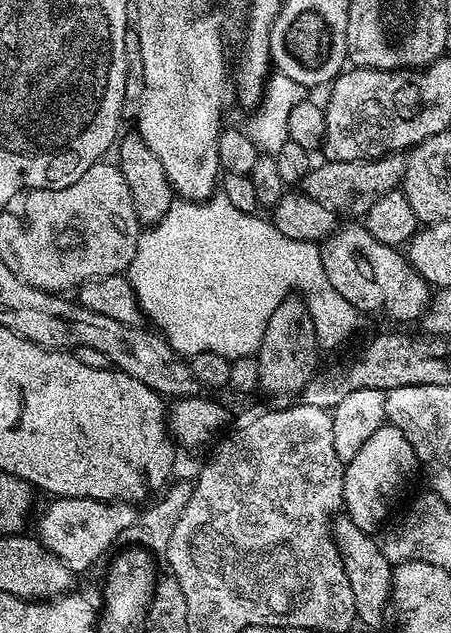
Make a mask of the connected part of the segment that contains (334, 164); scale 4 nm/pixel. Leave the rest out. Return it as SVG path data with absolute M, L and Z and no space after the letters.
M396 153L383 155L380 159L366 161L323 161L312 166L311 172L303 178L301 190L304 195L313 197L317 205L325 205L325 209L335 212L336 216L366 217L373 201L385 197L385 193L396 190L402 184L406 154Z

